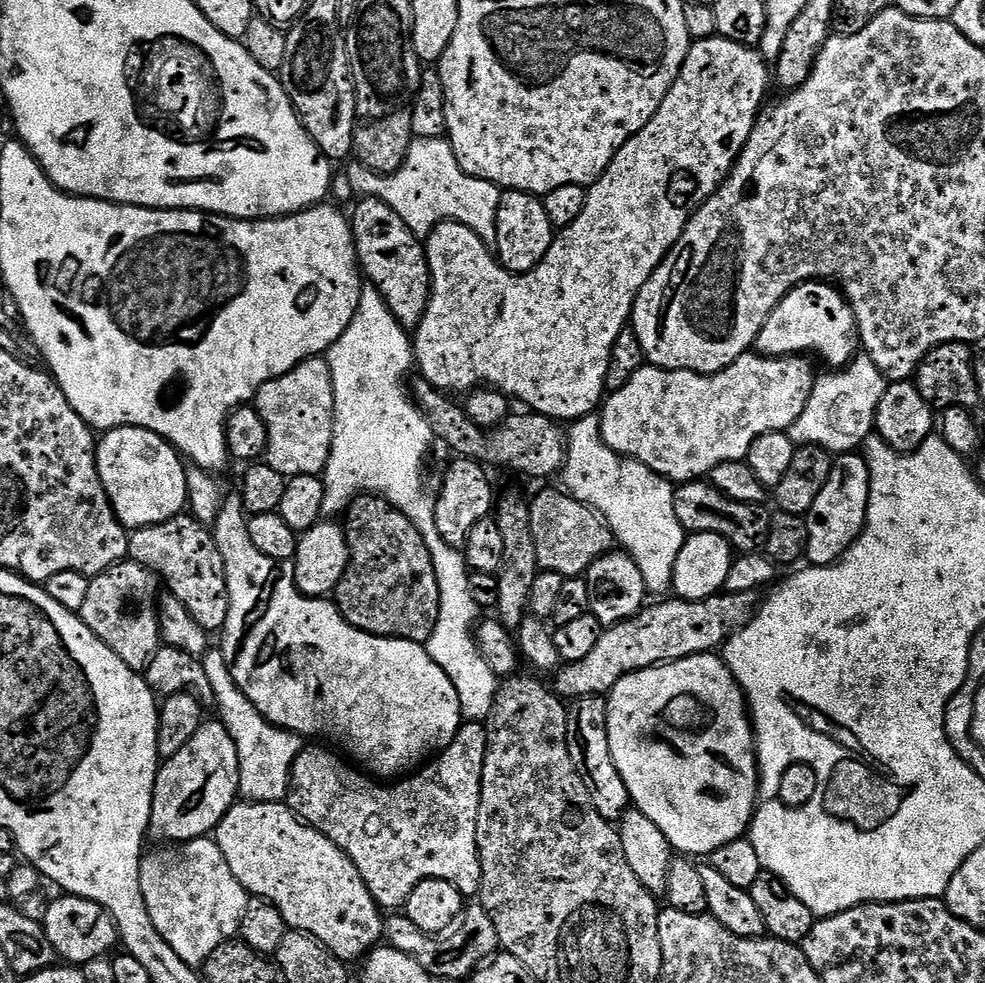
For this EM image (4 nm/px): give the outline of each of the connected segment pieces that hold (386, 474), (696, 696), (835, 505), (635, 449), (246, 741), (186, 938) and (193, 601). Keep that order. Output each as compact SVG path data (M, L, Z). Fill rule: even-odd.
M369 288L365 289L361 293L359 310L356 313L354 322L343 332L338 342L331 345L328 349L326 356L328 364L331 366L332 381L335 384L335 396L337 398L337 414L336 421L338 423L336 430L336 437L332 442L332 455L328 459L327 466L322 473L322 479L326 486L326 500L323 502L323 512L325 517L330 520L337 519L338 515L342 516L351 505L352 501L359 495L375 494L380 496L381 499L388 501L392 505L393 509L404 512L408 518L414 522L414 526L422 534L422 538L426 542L426 546L430 550L432 560L436 564L436 577L440 583L440 607L442 609L440 614L440 623L436 625L434 634L429 638L427 642L428 653L434 658L434 662L438 662L438 666L442 666L442 670L450 678L450 682L454 682L454 686L458 690L460 695L460 704L464 708L465 717L472 722L484 722L493 715L496 706L496 697L498 695L498 677L494 670L489 666L487 659L483 656L477 637L474 635L474 624L472 628L472 611L477 610L478 604L474 599L474 584L470 579L470 569L466 563L466 556L463 551L457 550L453 545L449 544L445 540L438 528L438 522L436 521L436 505L438 503L435 493L430 493L426 486L426 478L424 476L424 466L426 464L426 458L430 452L430 448L433 442L436 442L435 431L432 427L431 420L426 416L424 410L420 408L418 404L413 400L411 393L406 392L404 388L404 378L409 372L410 368L415 363L415 349L414 342L409 334L407 328L400 323L397 317L389 310L388 304L385 302L383 296L379 292L379 289Z
M719 655L691 656L666 664L658 664L655 668L647 668L641 672L632 672L629 676L624 676L613 686L610 693L608 727L612 729L614 737L616 765L626 782L628 793L632 796L635 811L640 812L646 818L650 818L650 822L654 822L654 826L658 826L658 830L662 830L662 834L666 834L666 838L671 842L677 853L688 858L697 858L696 856L708 858L711 857L714 850L741 839L749 831L754 820L752 815L756 812L756 795L760 792L759 766L761 767L761 765L758 763L756 751L756 733L744 691L740 688L740 683L733 678L728 665Z
M848 454L841 460L844 461L839 461L838 468L842 475L820 495L806 520L806 560L812 566L831 566L843 560L849 548L860 539L860 534L865 531L868 523L868 506L872 499L872 471L863 455Z
M739 356L722 372L669 372L666 368L641 366L627 384L603 401L599 413L600 433L619 456L642 462L673 482L696 482L731 460L744 460L757 439L767 432L791 427L807 406L814 383L812 368L800 356Z
M212 650L203 657L202 663L215 695L218 700L220 696L220 704L228 715L227 723L238 733L244 775L242 788L246 796L248 792L247 799L265 804L287 801L290 796L290 781L294 776L294 765L302 754L301 737L295 732L286 732L283 728L275 727L261 717L260 713L253 708L252 703L245 698L244 693L237 689L230 675L229 657L227 660L222 653Z
M212 838L185 840L164 846L161 852L149 855L143 861L140 882L144 886L144 901L148 904L150 914L166 942L174 946L174 954L193 966L207 964L224 944L233 939L232 936L241 931L244 916L248 913L250 893L238 882L234 870L230 870L230 862L222 854L220 845Z
M181 514L161 524L149 528L138 528L130 536L130 556L138 564L144 564L151 572L155 572L161 581L164 580L167 591L175 594L177 600L188 609L192 617L206 629L224 628L228 623L228 615L232 609L228 593L228 574L224 565L224 555L217 537L212 537L213 529L203 524L191 514Z

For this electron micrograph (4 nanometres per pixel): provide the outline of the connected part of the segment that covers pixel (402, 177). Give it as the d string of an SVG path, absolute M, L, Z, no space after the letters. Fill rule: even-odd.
M417 137L411 146L403 166L390 175L376 173L357 160L347 163L344 175L349 178L355 195L367 199L378 199L386 202L392 209L397 210L399 216L416 236L426 238L443 221L456 220L460 224L470 226L478 233L484 242L490 246L495 245L497 240L497 216L500 210L502 190L496 184L488 180L480 180L475 176L467 176L461 169L460 160L453 150L451 141L440 137L438 139L422 139Z

